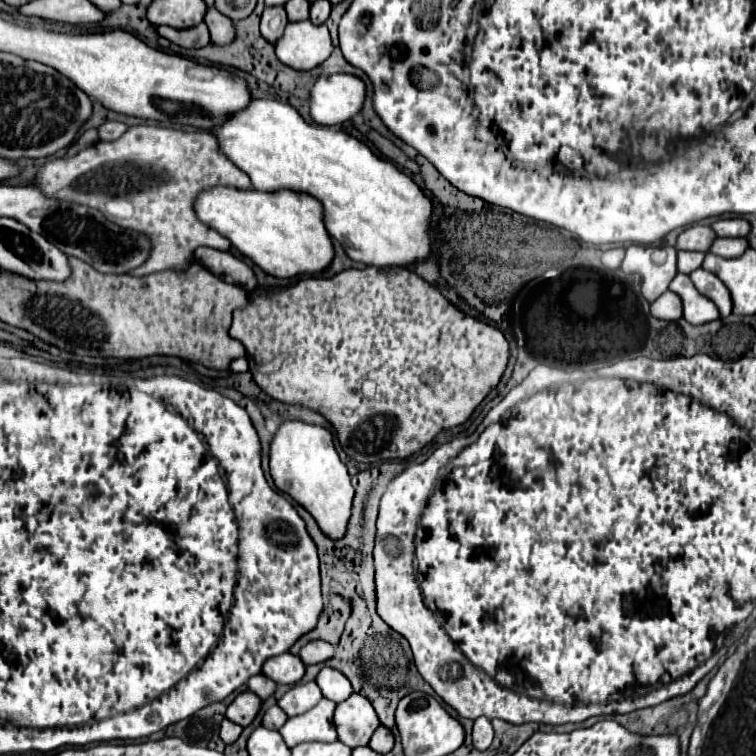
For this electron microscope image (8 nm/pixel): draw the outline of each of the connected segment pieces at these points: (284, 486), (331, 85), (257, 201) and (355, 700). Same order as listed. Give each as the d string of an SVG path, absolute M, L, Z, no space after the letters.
M300 419L280 423L270 441L270 475L274 485L300 503L328 537L340 539L344 535L352 509L354 487L346 465L334 449L332 433L326 427L304 423Z
M320 75L310 89L310 117L318 125L340 125L360 111L364 95L366 87L356 75Z
M210 187L198 193L194 201L194 211L202 223L216 229L220 235L230 239L230 243L246 255L252 263L256 263L262 271L286 279L302 273L322 271L334 257L334 247L330 235L322 223L322 203L318 203L308 193L296 193L290 189L278 189L272 193L256 191L256 189L236 189L236 187Z
M352 693L346 701L336 705L334 725L338 731L338 739L354 749L360 745L368 745L380 721L368 699L364 695Z

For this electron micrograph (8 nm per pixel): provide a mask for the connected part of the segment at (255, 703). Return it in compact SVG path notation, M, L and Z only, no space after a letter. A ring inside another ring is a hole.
M242 691L236 695L236 699L228 705L226 709L226 717L242 727L250 725L252 719L256 717L258 709L262 705L262 699L258 695L254 695L252 691Z

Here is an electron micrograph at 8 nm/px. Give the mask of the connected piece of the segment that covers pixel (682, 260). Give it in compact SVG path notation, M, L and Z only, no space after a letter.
M678 251L678 271L680 273L690 273L702 265L704 253L690 253L690 251Z

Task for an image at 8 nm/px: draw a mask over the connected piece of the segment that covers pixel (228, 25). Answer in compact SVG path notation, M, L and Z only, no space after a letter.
M208 7L204 23L208 25L214 43L230 43L230 39L234 39L234 23L226 15L218 13L216 7Z

